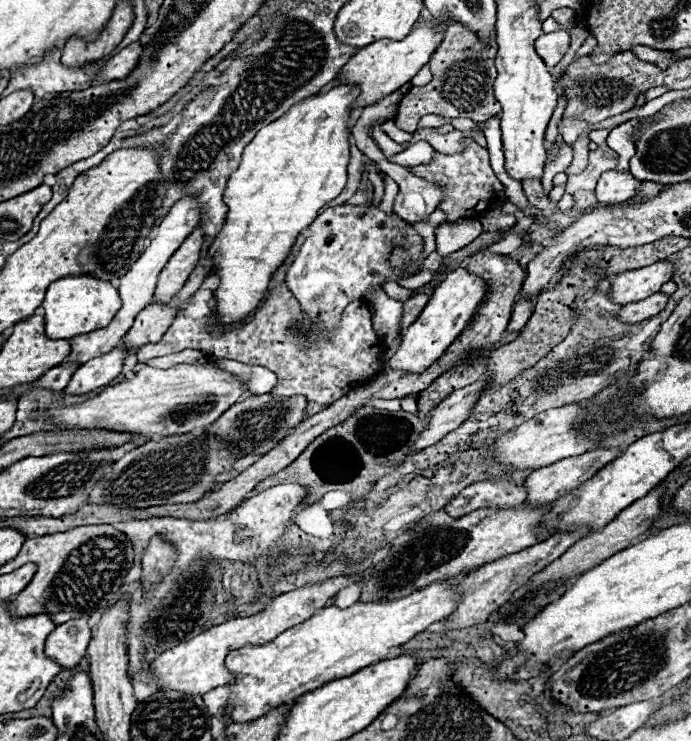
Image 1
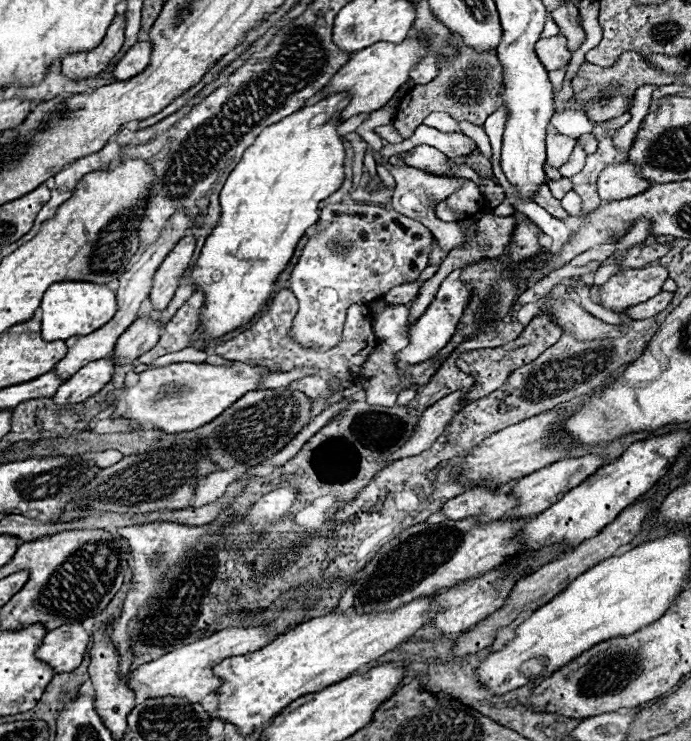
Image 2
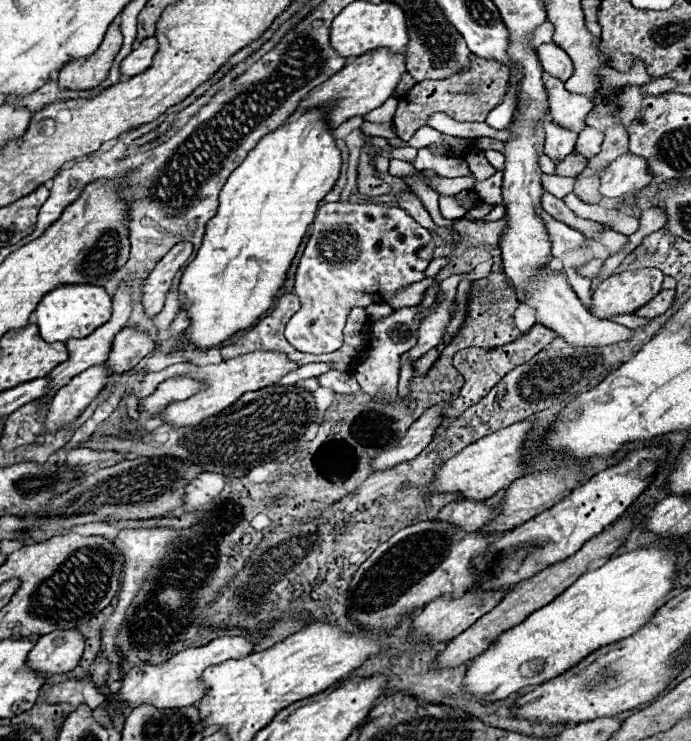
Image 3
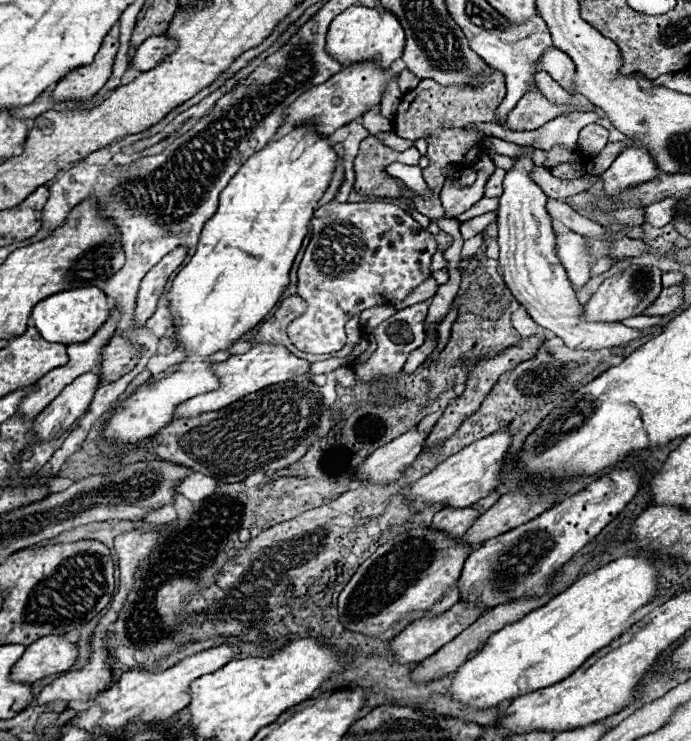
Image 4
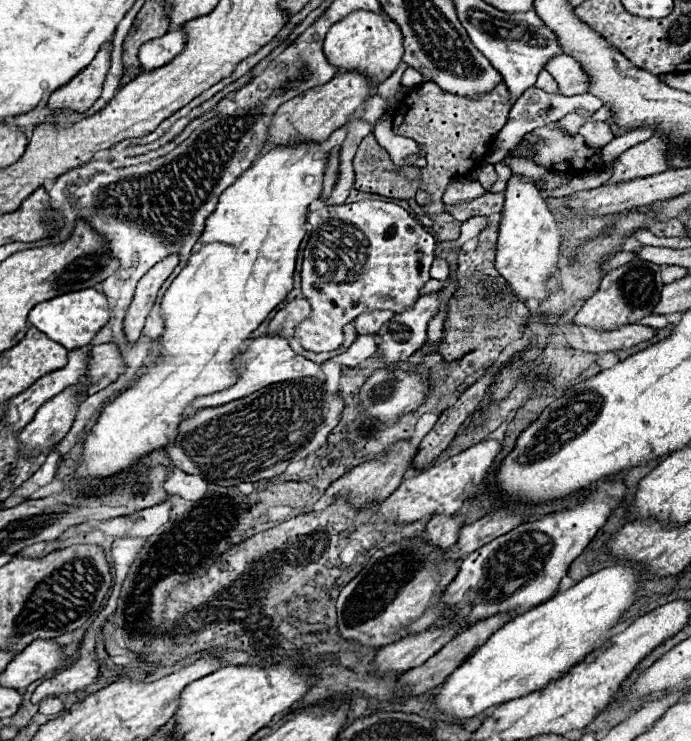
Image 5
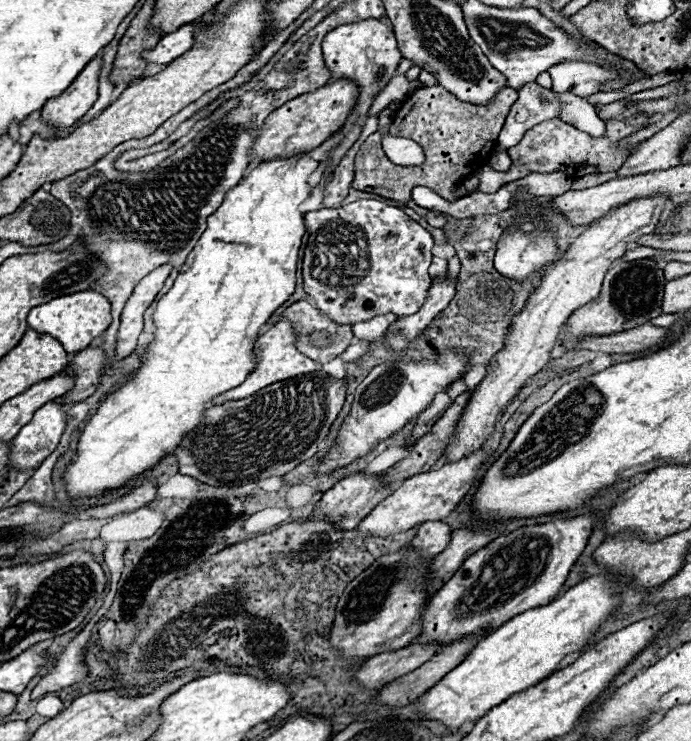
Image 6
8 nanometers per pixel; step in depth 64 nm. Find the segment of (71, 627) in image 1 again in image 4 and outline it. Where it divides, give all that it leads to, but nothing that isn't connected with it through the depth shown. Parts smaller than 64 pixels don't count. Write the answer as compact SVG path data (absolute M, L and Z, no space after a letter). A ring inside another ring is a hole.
M48 634L28 646L24 656L12 668L12 680L36 682L48 674L68 672L78 658L78 644L66 640L66 634Z

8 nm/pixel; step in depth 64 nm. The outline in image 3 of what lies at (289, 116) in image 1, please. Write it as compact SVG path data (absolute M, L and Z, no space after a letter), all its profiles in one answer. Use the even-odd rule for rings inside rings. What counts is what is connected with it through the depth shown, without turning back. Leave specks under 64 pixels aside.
M312 108L304 114L294 114L286 124L268 132L228 176L220 192L218 214L208 222L202 246L180 278L182 308L188 308L192 318L186 338L196 348L208 350L224 342L234 332L252 326L272 306L300 240L316 218L318 202L334 188L340 176L342 156L326 122L326 114L328 108Z

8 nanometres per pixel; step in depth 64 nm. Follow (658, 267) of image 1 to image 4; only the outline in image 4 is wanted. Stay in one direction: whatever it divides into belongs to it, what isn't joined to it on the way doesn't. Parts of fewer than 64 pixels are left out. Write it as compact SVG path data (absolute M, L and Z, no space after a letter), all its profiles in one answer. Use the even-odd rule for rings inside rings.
M628 266L624 272L606 278L596 294L586 302L584 306L584 318L590 322L622 322L624 318L630 316L640 316L652 300L658 298L662 292L662 270L652 268L652 266L642 266L636 270L636 266Z

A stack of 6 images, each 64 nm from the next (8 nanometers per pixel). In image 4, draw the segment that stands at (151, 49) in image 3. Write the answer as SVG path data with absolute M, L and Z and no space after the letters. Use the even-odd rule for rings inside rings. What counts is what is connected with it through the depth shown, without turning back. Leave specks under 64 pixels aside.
M150 36L138 46L134 56L128 60L128 68L136 72L146 72L148 68L154 68L156 62L166 54L170 54L174 48L176 48L174 40L166 36Z

